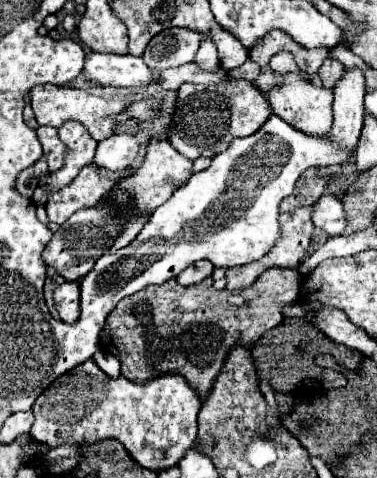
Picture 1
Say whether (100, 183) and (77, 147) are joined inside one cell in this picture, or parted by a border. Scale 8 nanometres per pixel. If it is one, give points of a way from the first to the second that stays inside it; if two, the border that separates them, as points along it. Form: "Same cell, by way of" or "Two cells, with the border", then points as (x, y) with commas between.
Two cells, with the border (49, 190), (67, 186), (67, 183), (72, 182), (84, 166), (89, 166), (93, 163)

